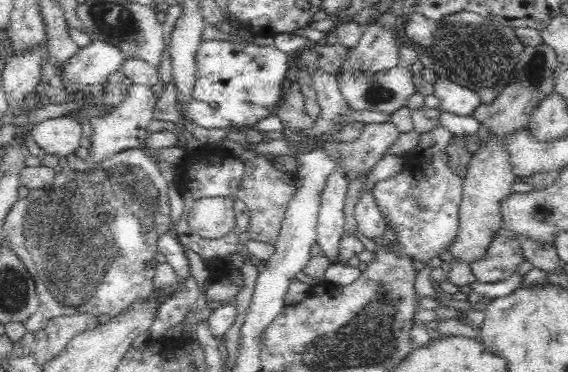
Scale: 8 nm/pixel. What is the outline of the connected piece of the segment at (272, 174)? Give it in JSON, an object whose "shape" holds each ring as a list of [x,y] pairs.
{"shape":[[[263,154],[256,155],[244,162],[245,173],[242,175],[241,185],[237,189],[234,199],[244,202],[250,210],[247,233],[254,241],[264,241],[275,245],[286,209],[297,193],[294,181],[284,181],[284,171],[270,165],[270,161]]]}

